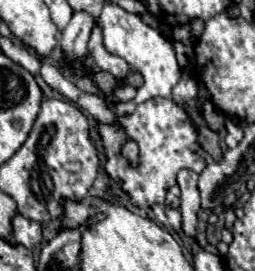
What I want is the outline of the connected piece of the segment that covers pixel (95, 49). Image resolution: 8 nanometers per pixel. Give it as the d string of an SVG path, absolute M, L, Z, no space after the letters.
M94 26L92 30L92 36L90 36L90 44L88 44L88 52L92 54L94 62L98 64L98 68L102 68L104 72L110 72L112 76L116 78L124 78L128 74L128 64L118 58L118 56L112 56L104 50L104 44L102 44L102 32L98 26Z

